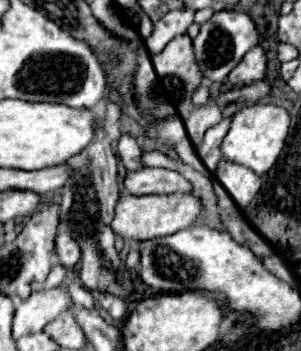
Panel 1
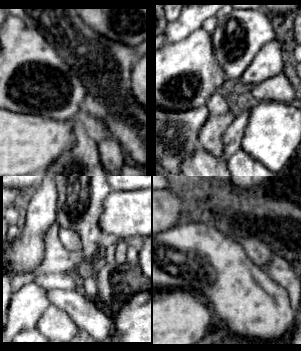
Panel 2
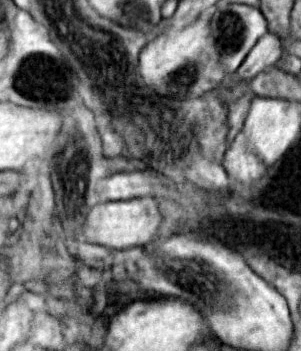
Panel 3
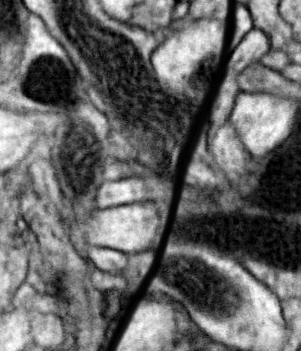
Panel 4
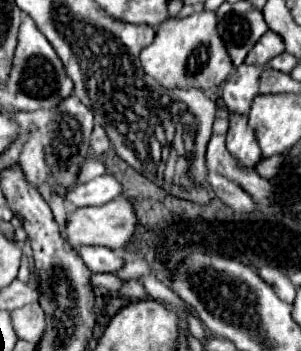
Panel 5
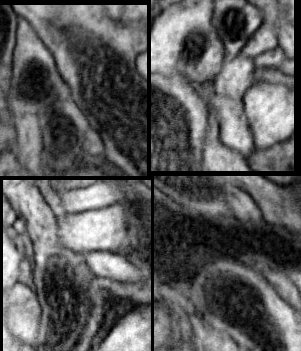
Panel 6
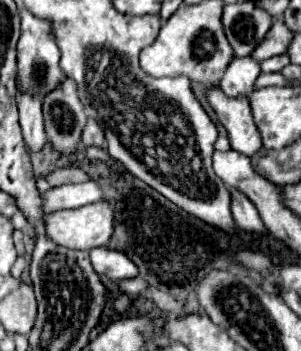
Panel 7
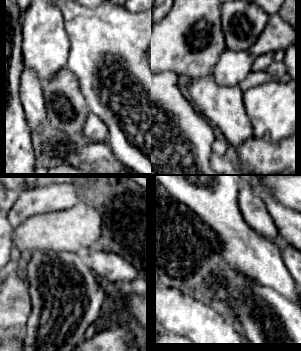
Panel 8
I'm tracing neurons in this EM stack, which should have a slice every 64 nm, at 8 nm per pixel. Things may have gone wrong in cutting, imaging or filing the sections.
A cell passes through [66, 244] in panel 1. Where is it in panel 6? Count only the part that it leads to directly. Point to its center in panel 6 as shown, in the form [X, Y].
[109, 266]

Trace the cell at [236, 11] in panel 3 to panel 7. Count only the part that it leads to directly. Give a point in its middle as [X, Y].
[246, 24]

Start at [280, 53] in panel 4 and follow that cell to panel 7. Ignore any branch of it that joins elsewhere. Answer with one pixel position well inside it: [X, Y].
[274, 64]

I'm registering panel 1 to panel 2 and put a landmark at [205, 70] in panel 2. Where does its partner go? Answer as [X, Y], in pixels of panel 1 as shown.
[192, 70]

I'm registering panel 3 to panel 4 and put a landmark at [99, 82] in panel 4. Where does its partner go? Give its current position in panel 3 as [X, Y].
[88, 79]

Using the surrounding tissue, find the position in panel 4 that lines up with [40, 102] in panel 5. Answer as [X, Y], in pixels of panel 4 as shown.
[48, 104]

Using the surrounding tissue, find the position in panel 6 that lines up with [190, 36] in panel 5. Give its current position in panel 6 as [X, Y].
[183, 31]

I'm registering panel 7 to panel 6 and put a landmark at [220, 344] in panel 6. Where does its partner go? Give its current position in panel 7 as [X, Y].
[217, 344]

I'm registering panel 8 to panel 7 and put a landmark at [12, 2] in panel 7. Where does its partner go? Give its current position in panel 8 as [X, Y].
[17, 0]

